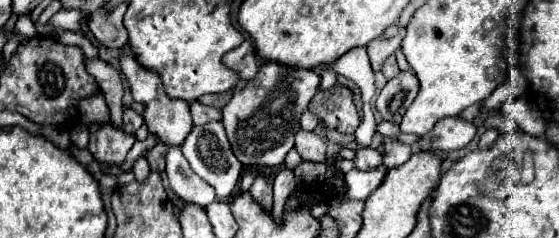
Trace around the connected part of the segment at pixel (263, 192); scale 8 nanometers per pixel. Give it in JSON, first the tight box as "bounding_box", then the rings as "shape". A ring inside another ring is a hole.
{"bounding_box":[250,176,272,206],"shape":[[[256,176],[254,184],[250,188],[250,194],[254,194],[254,200],[260,200],[262,206],[272,204],[272,184],[264,176]]]}

